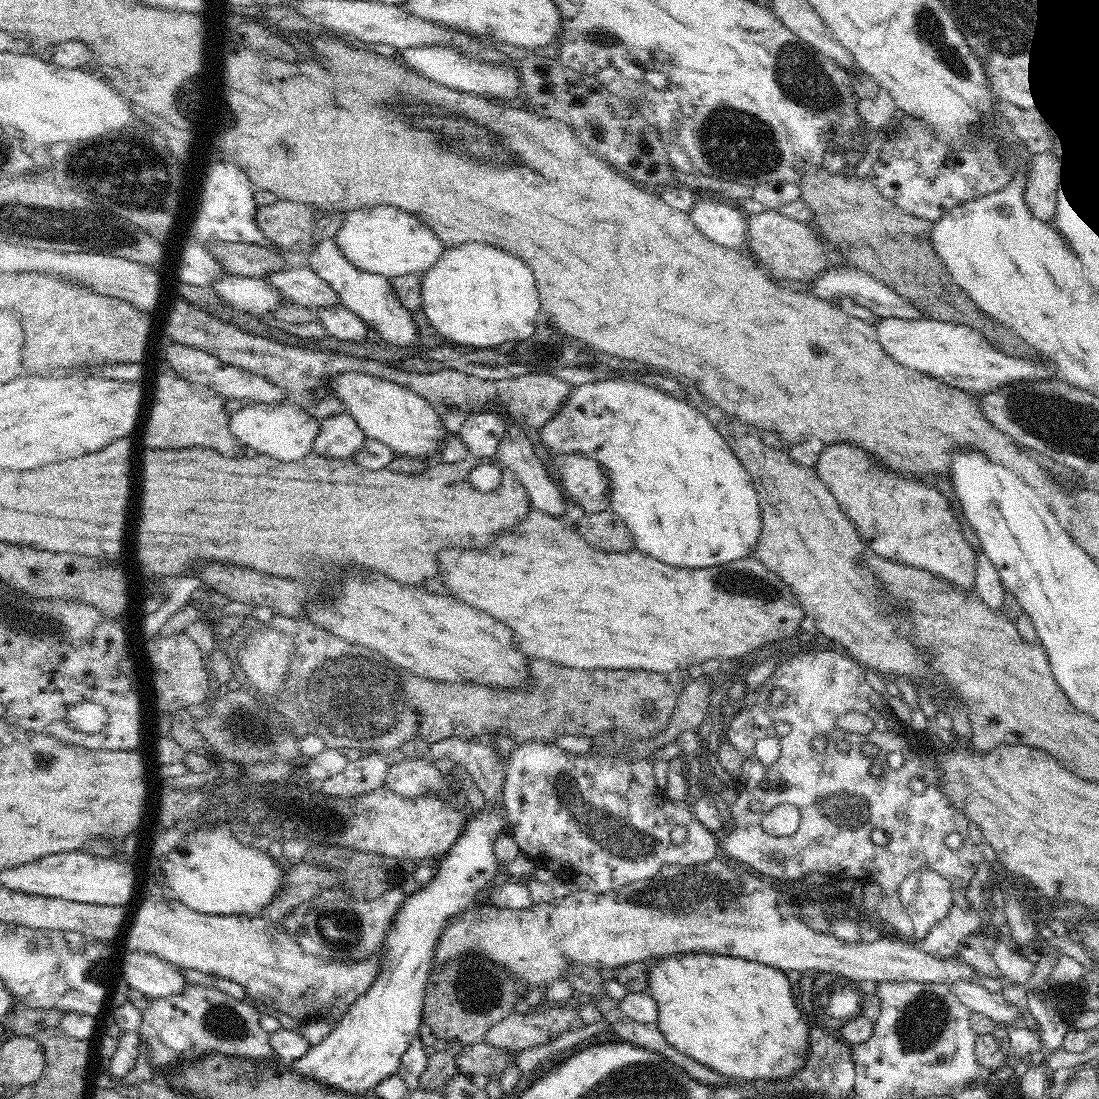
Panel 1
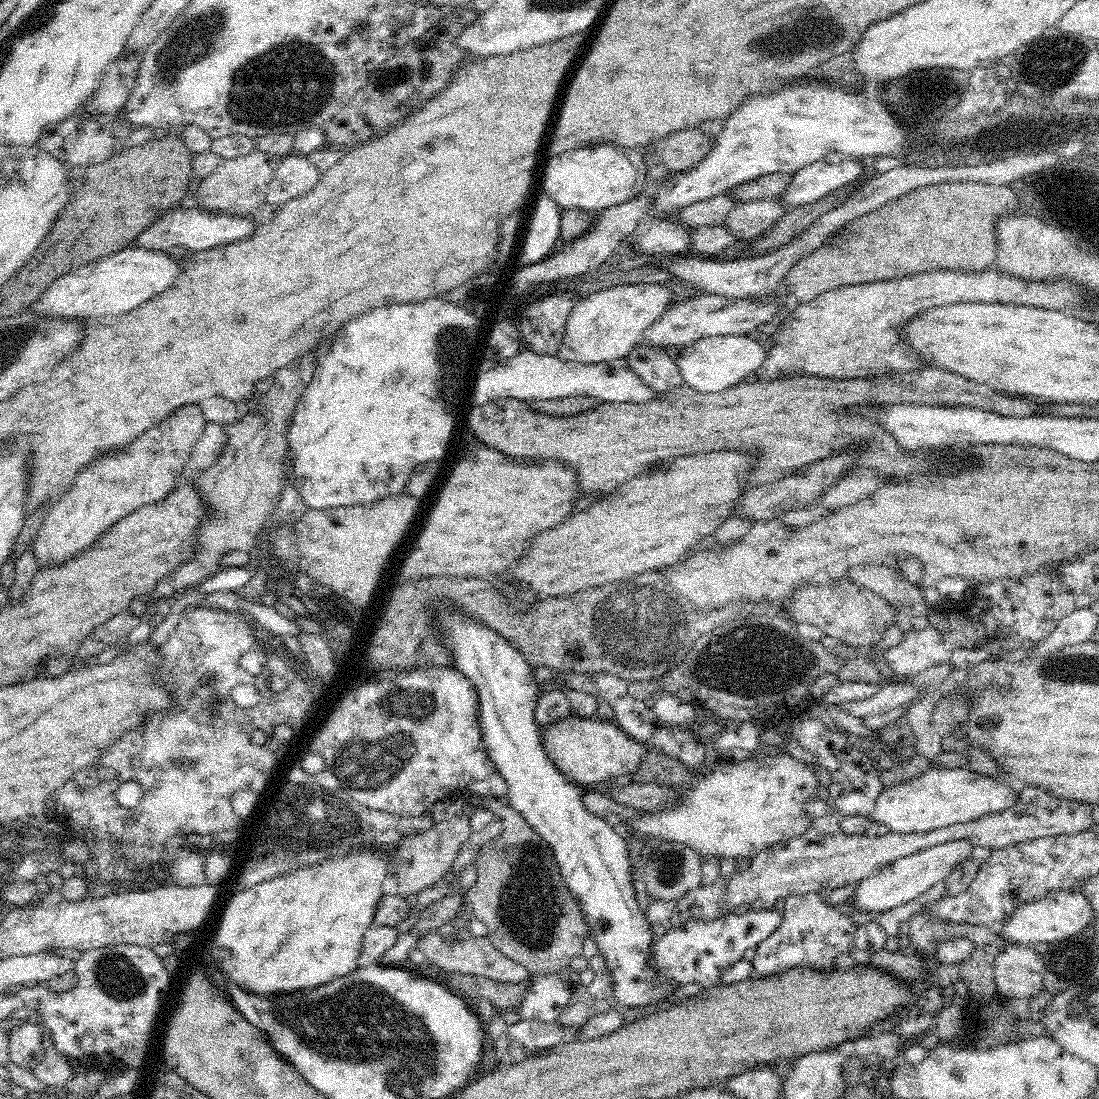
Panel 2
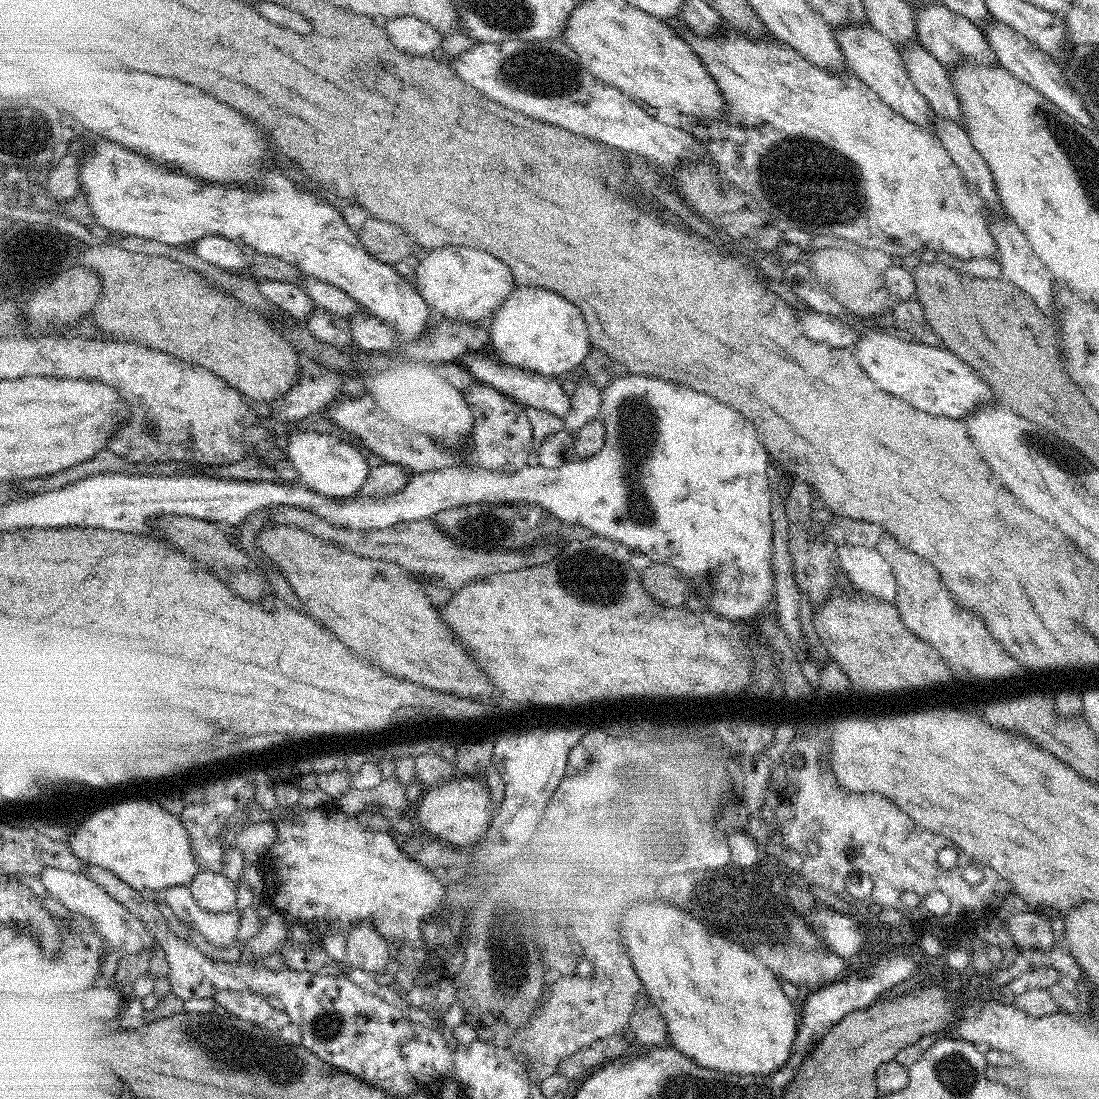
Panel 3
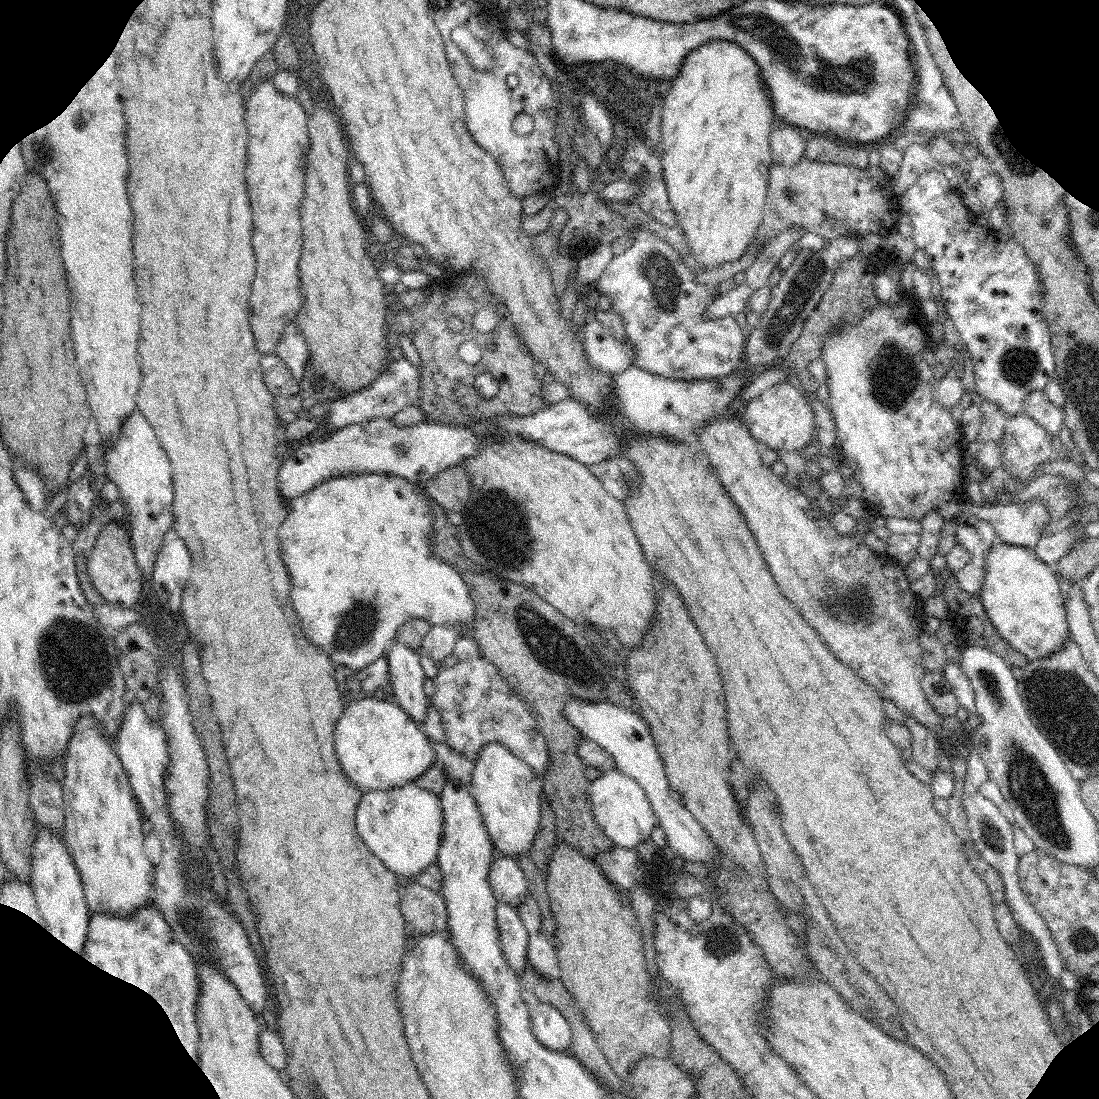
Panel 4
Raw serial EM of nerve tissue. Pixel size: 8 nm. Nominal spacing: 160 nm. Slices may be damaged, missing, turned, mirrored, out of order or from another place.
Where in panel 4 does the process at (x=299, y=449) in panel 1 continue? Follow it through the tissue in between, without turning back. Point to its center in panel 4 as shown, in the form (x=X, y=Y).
(x=621, y=810)

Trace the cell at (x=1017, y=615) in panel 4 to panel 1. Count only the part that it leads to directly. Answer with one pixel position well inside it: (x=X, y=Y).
(x=77, y=876)

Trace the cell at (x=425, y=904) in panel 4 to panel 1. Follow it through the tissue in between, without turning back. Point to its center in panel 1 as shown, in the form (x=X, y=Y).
(x=291, y=225)

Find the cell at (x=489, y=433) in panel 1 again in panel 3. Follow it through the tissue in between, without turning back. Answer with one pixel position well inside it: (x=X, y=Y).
(x=558, y=449)

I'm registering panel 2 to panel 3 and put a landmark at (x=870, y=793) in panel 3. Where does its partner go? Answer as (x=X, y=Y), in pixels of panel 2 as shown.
(x=199, y=727)

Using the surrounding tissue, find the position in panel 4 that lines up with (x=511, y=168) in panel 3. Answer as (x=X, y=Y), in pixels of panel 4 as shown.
(x=281, y=874)

